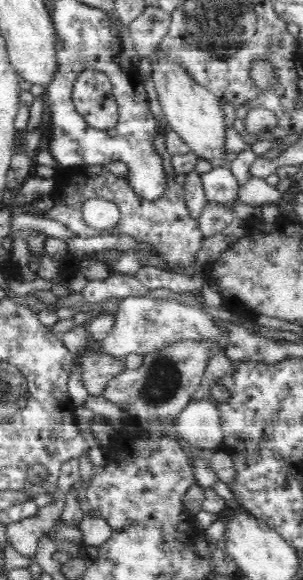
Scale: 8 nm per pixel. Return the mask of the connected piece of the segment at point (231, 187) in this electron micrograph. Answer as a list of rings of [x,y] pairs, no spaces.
[[[217,165],[201,174],[201,182],[207,199],[219,204],[226,204],[236,199],[241,186],[231,172],[231,168],[225,168],[222,165]]]

